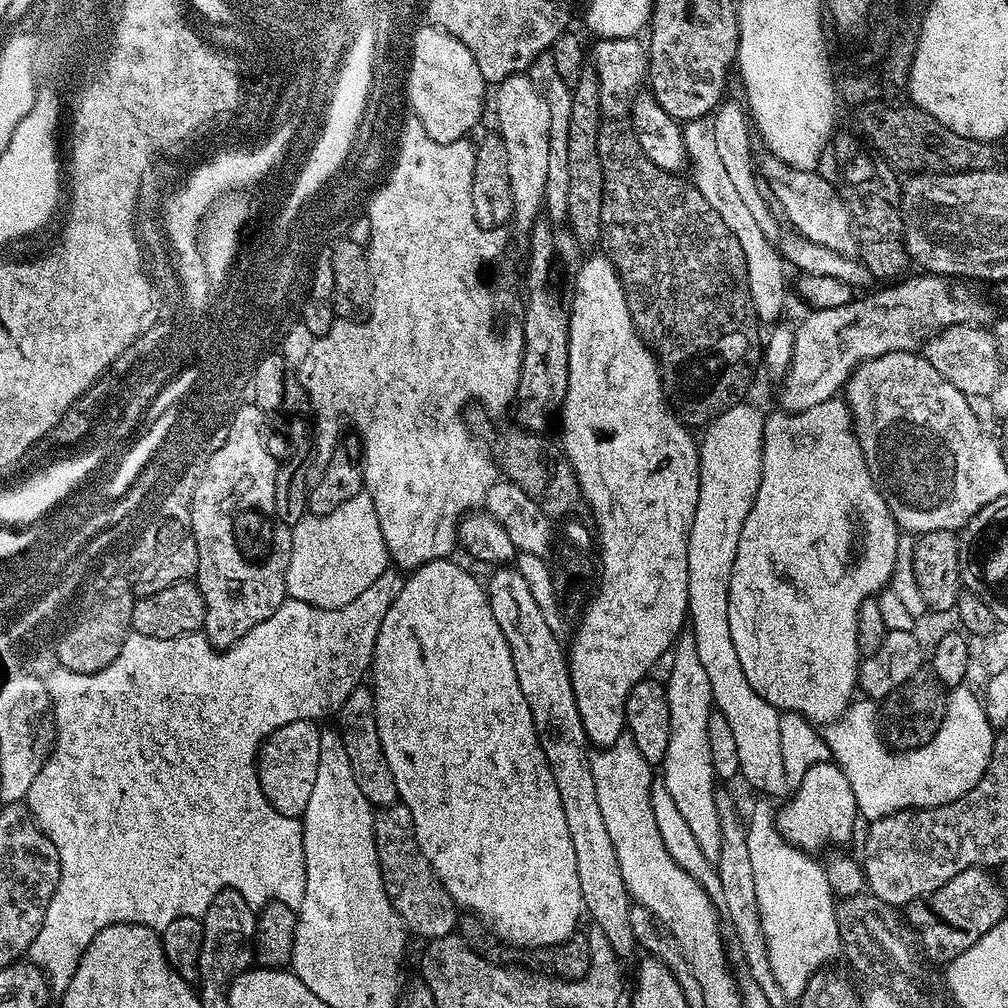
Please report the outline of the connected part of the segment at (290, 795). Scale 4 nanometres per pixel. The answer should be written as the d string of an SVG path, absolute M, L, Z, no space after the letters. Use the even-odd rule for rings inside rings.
M295 720L278 730L274 730L264 739L260 752L256 755L256 773L262 786L262 794L270 802L270 806L281 810L296 810L303 801L310 798L310 790L314 790L314 778L318 774L318 754L320 753L321 729L311 720Z

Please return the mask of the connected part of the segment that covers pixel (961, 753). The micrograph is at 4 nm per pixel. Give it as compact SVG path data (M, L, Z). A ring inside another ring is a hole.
M968 686L954 688L948 692L948 709L942 726L938 734L934 734L930 743L921 748L890 750L889 745L882 739L877 701L867 698L853 699L839 718L823 725L824 739L815 730L818 731L797 712L780 712L778 732L781 735L781 755L788 788L795 790L810 767L818 763L827 763L832 759L842 770L842 774L846 774L846 782L850 782L850 790L854 790L857 813L863 819L865 816L865 821L868 822L886 818L895 812L906 812L910 808L937 808L954 802L962 798L962 794L969 792L980 781L982 774L988 768L988 763L992 760L994 727L987 718L981 697L975 696Z

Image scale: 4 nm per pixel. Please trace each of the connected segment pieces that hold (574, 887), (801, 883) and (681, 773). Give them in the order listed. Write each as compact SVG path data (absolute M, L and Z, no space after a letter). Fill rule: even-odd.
M452 558L432 560L415 569L405 579L402 594L394 598L394 606L386 610L386 618L382 618L370 669L378 738L386 754L386 766L390 766L390 774L394 774L399 803L405 804L414 818L418 846L452 899L461 909L479 916L501 941L521 950L549 948L574 935L576 923L584 912L582 886L578 886L578 862L574 862L574 845L570 843L570 830L566 826L566 813L562 810L562 798L558 798L558 786L554 786L554 774L550 774L550 766L536 737L530 706L526 706L526 698L522 698L522 690L518 686L518 674L514 674L510 646L506 646L506 638L502 638L502 630L498 630L498 621L494 618L494 610L490 610L485 585L481 581L479 584L462 565L454 561Z
M764 798L760 800L752 808L752 817L747 817L746 827L748 833L746 834L746 847L750 850L750 863L754 869L754 891L758 893L758 910L762 918L762 934L766 938L766 954L770 958L770 970L774 970L774 982L778 982L778 990L782 990L785 1001L796 1002L799 1001L801 994L806 990L806 986L810 982L810 978L816 972L827 969L828 964L835 956L841 955L842 949L840 947L840 931L838 930L838 922L836 921L836 905L837 901L834 899L831 890L830 882L827 881L827 874L824 872L825 865L821 863L815 855L803 852L800 848L796 848L790 842L786 842L786 838L782 838L782 834L776 825L777 809L771 808L769 801Z
M681 631L671 649L670 660L671 656L672 665L668 668L666 679L670 706L670 746L666 746L662 775L666 790L670 790L670 798L674 798L702 853L714 862L722 850L722 830L718 826L718 808L714 806L718 781L710 758L710 738L706 738L708 719L714 714L710 678L698 658L698 646L691 631Z

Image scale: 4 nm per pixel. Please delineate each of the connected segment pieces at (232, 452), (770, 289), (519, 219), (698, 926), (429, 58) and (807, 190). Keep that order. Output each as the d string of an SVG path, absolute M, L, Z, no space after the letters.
M244 404L237 409L228 424L227 432L225 432L223 439L220 440L217 449L213 452L214 459L208 464L207 471L196 477L196 484L193 487L191 536L196 539L196 545L198 546L198 570L194 577L194 583L200 588L201 596L205 602L203 635L208 637L213 648L217 650L233 648L247 632L254 630L254 626L258 626L263 620L274 615L284 604L288 591L286 570L288 569L290 550L292 549L292 528L283 524L276 517L276 511L274 510L274 482L276 481L278 460L272 457L272 452L268 449L268 440L264 437L264 428L266 429L266 417L256 405Z
M707 119L690 120L683 125L682 131L688 164L690 169L692 168L691 183L695 184L702 198L706 198L710 206L714 206L718 218L726 222L726 230L730 230L730 234L738 238L738 246L742 246L742 254L746 260L748 289L756 311L756 319L764 326L775 325L779 321L776 319L784 312L784 299L788 296L788 288L784 285L785 261L778 258L777 249L773 243L771 246L768 242L767 233L758 230L758 224L754 222L754 214L750 214L750 209L742 202L742 198L738 198L738 189L732 185L730 177L726 175L726 166L718 155L711 123Z
M527 75L511 76L501 81L500 85L504 87L504 96L494 96L494 106L499 126L498 134L503 138L509 163L511 223L514 230L516 228L526 234L535 227L539 219L537 216L543 211L549 166L550 112L543 93Z
M627 734L620 735L618 742L608 748L593 751L590 759L594 790L598 790L598 806L602 810L602 819L606 821L610 842L614 842L618 870L622 870L622 882L626 882L629 897L652 912L678 940L685 956L692 956L696 968L704 972L704 968L708 968L708 952L726 948L720 937L722 920L714 900L712 905L711 898L704 893L704 884L680 868L663 844L650 806L653 765L642 758L638 746L634 746L632 737Z
M432 24L417 27L411 37L408 78L405 83L406 102L411 113L423 123L430 138L436 142L463 139L482 114L487 81L482 78L462 41Z
M768 158L764 164L764 172L762 168L762 176L772 187L771 199L780 203L780 208L784 211L784 216L789 220L791 227L795 229L799 235L806 237L810 242L814 242L818 246L826 246L826 250L834 250L841 252L844 256L853 255L857 251L856 233L852 231L852 219L848 213L848 208L844 204L844 199L840 196L839 187L835 183L832 184L824 176L819 176L819 171L809 170L807 168L792 168L789 164L783 164L775 158Z

